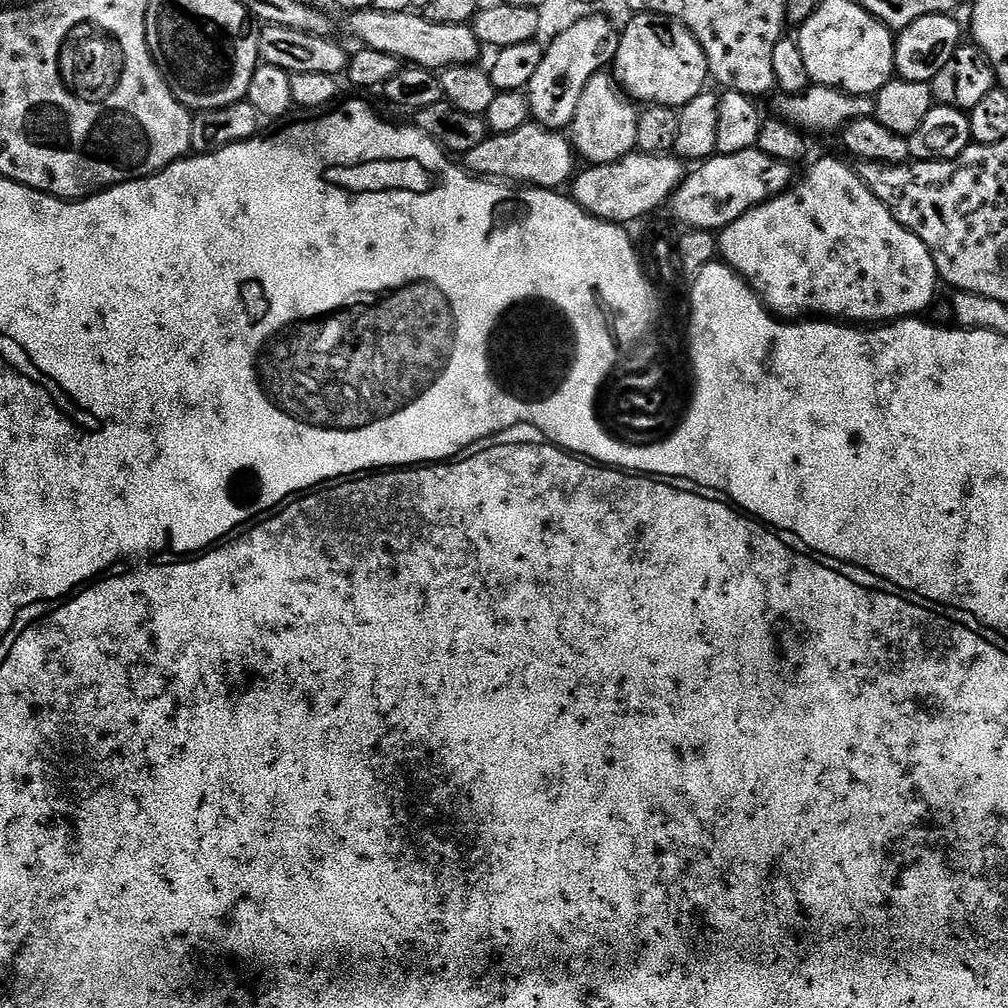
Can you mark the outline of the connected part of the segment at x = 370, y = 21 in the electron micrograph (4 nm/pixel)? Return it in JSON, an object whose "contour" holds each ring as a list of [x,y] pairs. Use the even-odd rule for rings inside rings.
{"contour":[[[375,10],[353,12],[347,20],[349,30],[361,40],[359,43],[363,47],[394,54],[402,62],[417,68],[443,70],[476,64],[482,51],[468,24],[435,24],[427,20],[423,14],[417,14],[412,10],[398,14],[386,14]]]}

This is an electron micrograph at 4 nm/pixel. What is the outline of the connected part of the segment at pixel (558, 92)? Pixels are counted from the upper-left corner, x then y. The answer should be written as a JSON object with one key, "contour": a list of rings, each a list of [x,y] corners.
{"contour":[[[604,14],[581,15],[570,30],[549,39],[544,49],[542,66],[538,66],[537,73],[534,78],[530,78],[526,89],[531,119],[543,128],[567,129],[574,118],[574,110],[578,110],[578,98],[582,98],[586,82],[590,82],[596,72],[611,65],[616,59],[619,41],[620,32]]]}

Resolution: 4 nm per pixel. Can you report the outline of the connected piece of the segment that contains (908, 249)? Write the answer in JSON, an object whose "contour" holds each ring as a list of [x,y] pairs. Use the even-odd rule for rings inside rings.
{"contour":[[[816,160],[804,172],[804,177],[797,179],[787,192],[778,194],[772,200],[754,206],[742,218],[730,222],[718,232],[718,256],[723,263],[734,269],[747,282],[764,307],[773,316],[789,322],[799,322],[809,318],[823,318],[833,322],[847,322],[853,326],[883,326],[894,320],[906,320],[919,317],[932,304],[936,296],[938,277],[934,258],[930,250],[910,230],[906,230],[890,214],[890,210],[862,182],[859,171],[855,167],[843,164],[840,160]]]}

